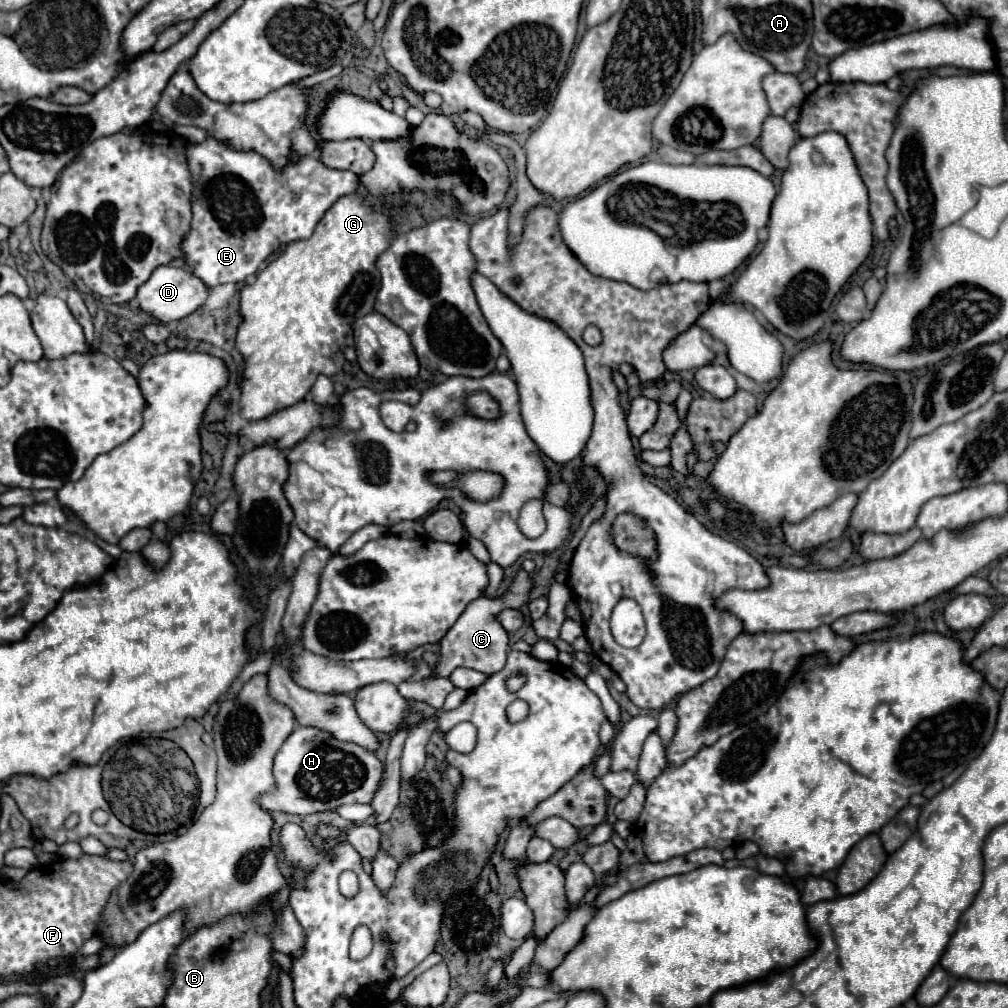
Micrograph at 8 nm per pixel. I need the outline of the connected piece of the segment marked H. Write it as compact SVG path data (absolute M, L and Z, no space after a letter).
M296 728L276 754L276 788L268 796L262 796L262 804L272 812L284 810L292 814L316 814L356 802L370 804L382 774L384 764L372 752L364 752L356 744L338 742L328 732L316 728Z

